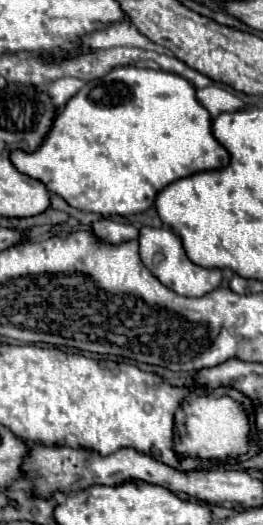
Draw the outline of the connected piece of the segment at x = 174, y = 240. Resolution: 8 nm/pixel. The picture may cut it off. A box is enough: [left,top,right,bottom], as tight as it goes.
[138,226,222,296]

